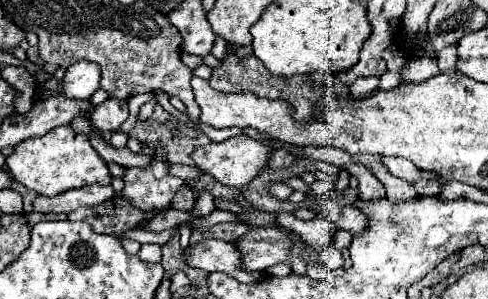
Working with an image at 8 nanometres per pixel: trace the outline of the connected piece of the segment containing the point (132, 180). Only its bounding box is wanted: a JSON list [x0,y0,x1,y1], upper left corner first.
[124,148,184,210]

